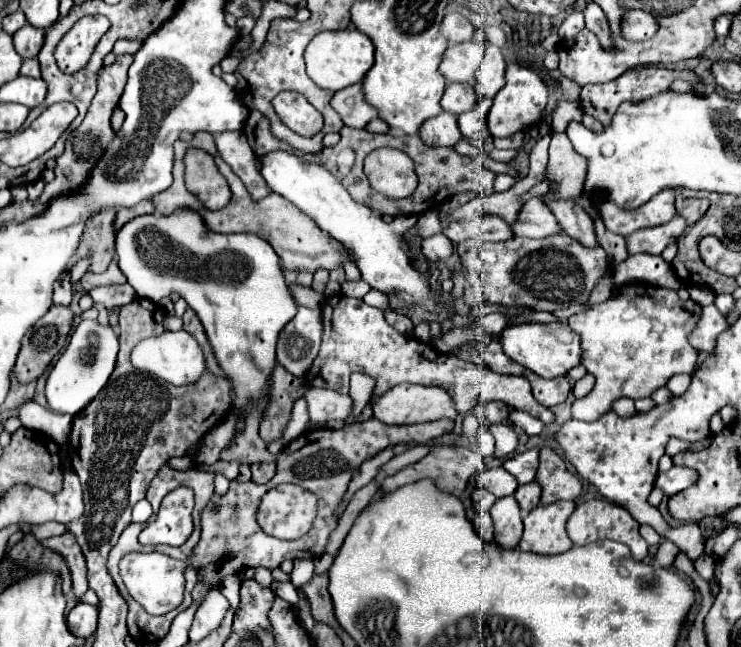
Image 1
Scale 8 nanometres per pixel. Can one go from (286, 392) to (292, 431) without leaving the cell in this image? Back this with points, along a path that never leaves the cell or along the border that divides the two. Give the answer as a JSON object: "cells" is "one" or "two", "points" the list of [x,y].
{"cells":"two","points":[[282,440],[288,422],[290,422],[292,417],[294,402],[297,401],[297,399],[304,397]]}

